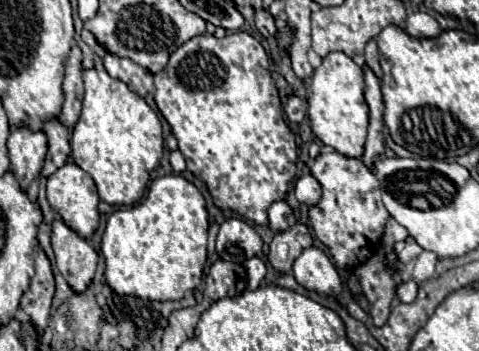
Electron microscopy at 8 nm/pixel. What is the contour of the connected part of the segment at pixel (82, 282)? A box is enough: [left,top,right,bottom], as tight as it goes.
[51,218,97,294]

